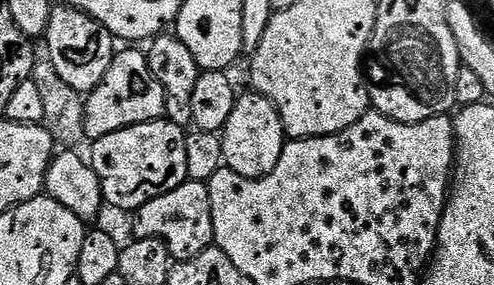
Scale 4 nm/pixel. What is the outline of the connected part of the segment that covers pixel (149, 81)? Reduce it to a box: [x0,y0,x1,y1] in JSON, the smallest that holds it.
[85,48,165,140]

